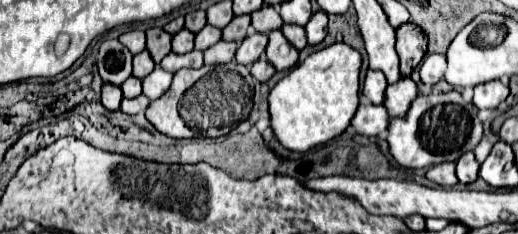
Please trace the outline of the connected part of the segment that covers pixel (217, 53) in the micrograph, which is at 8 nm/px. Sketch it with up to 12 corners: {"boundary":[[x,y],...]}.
{"boundary":[[225,42],[205,50],[205,64],[227,64],[237,52],[237,42]]}

